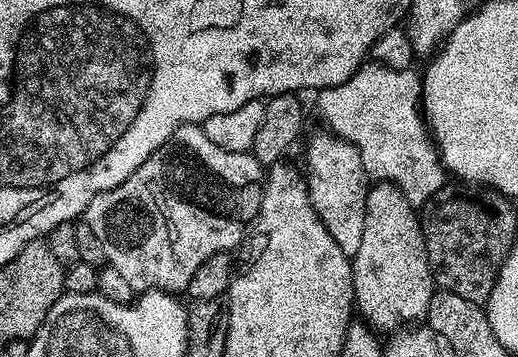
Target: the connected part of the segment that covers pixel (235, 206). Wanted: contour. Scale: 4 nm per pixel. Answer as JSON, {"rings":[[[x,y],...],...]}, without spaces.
{"rings":[[[188,123],[177,127],[175,133],[171,133],[171,137],[167,137],[167,141],[163,141],[163,145],[159,145],[159,149],[155,149],[155,153],[151,153],[151,157],[147,157],[147,161],[143,161],[143,165],[139,165],[139,169],[135,169],[135,173],[131,173],[131,177],[127,177],[129,183],[123,181],[125,187],[121,184],[115,185],[115,189],[107,189],[96,195],[91,201],[91,205],[87,205],[83,221],[91,229],[91,233],[95,233],[95,237],[99,237],[99,245],[103,245],[105,263],[119,269],[119,274],[130,283],[134,292],[181,293],[188,288],[191,277],[195,275],[195,269],[199,269],[199,265],[203,265],[203,261],[207,261],[207,257],[224,251],[232,252],[233,247],[240,248],[246,242],[247,232],[252,228],[261,208],[261,188],[266,174],[266,168],[250,152],[219,149],[219,145],[215,145],[215,141],[211,141],[211,137],[207,137],[204,126]]]}

